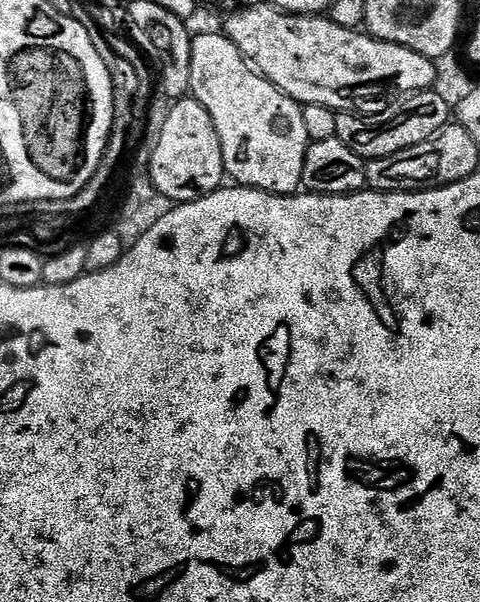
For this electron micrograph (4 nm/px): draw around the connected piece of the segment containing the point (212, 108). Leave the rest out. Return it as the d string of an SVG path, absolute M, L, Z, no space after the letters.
M202 32L199 36L197 33L190 41L192 62L189 95L198 100L204 110L208 110L208 118L212 118L216 134L220 134L227 177L235 185L255 188L272 196L295 195L302 188L304 158L312 143L308 138L308 130L304 130L303 105L291 96L285 96L272 81L252 67L229 36L218 32Z

